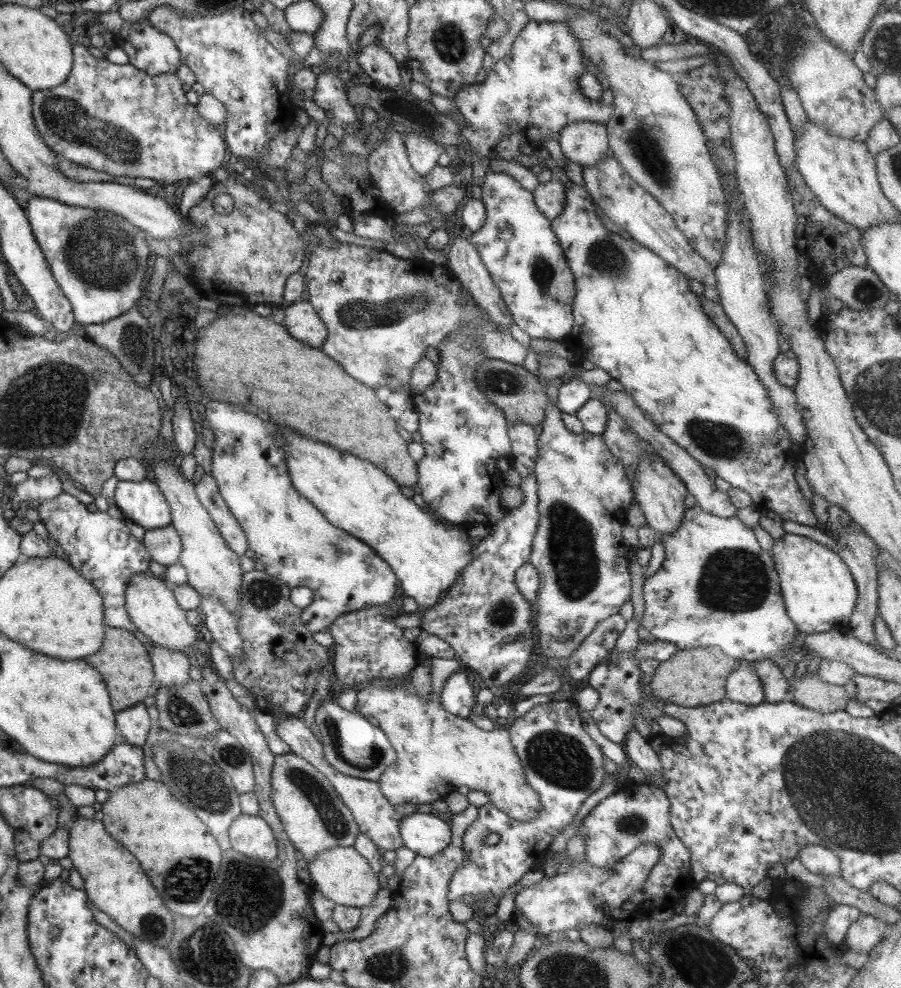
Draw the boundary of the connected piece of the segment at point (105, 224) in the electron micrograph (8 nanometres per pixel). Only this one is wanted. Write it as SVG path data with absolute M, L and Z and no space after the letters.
M33 196L28 200L26 213L54 280L71 302L75 320L80 322L80 325L105 323L138 306L138 300L144 298L144 278L148 278L148 258L152 258L152 254L148 252L148 242L144 242L144 238L149 238L144 230L132 226L126 218L114 212L68 206L51 198Z

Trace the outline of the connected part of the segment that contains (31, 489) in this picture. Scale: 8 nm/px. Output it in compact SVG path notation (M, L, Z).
M56 474L41 478L27 477L15 486L14 501L48 501L62 493L62 481Z

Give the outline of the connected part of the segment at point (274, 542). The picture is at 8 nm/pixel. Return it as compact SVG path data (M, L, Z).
M208 402L206 404L206 411L204 416L206 420L208 420L208 424L210 424L210 430L212 430L212 434L215 434L215 442L214 447L212 449L212 470L210 471L210 476L214 478L216 484L218 485L220 494L224 497L226 504L229 506L230 512L236 517L238 524L242 527L242 530L245 532L247 536L247 541L249 544L249 549L255 552L255 559L260 560L264 565L264 570L279 578L280 581L286 584L286 587L292 589L296 587L308 587L314 593L314 601L307 608L305 608L302 612L302 621L304 627L312 632L312 634L316 634L316 632L327 631L327 628L332 625L332 622L335 622L341 615L349 614L353 611L372 609L375 607L388 607L394 595L396 594L396 590L398 590L398 581L397 576L394 574L394 571L390 568L390 565L384 561L382 557L371 546L364 544L359 538L348 534L348 532L344 532L344 530L340 528L336 528L336 526L332 526L331 522L328 522L328 519L308 500L308 498L304 498L302 494L298 493L298 490L294 488L292 484L292 480L290 480L290 474L288 472L288 464L286 463L286 454L284 454L284 450L282 450L282 445L286 442L282 442L282 438L280 436L274 436L274 434L270 434L272 432L272 428L274 428L274 424L272 422L262 422L260 418L256 418L256 416L252 416L252 414L248 414L248 412L244 412L240 406L232 406L232 404L224 404L224 402Z

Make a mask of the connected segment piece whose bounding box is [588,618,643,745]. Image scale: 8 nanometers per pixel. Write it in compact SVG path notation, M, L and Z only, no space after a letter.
M632 618L627 622L625 630L622 631L615 645L615 652L619 656L615 660L605 660L594 667L588 680L589 686L599 692L599 702L590 715L598 725L598 731L608 737L608 740L612 740L614 744L624 745L628 732L634 730L634 705L641 705L643 702L642 685L638 682L642 671L638 667L639 660L631 654L637 648L639 642L638 629L640 626L641 624L638 623L636 618Z

